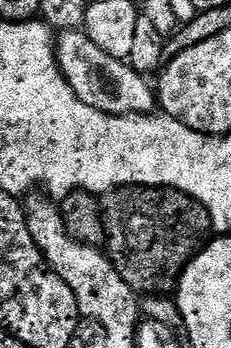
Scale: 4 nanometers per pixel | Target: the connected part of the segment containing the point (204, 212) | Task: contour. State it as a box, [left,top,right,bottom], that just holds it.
[102,185,213,295]

